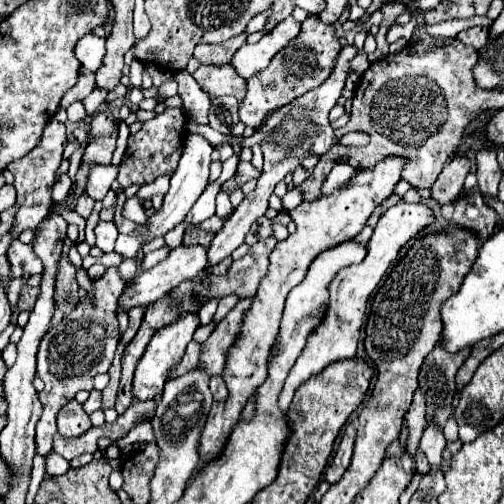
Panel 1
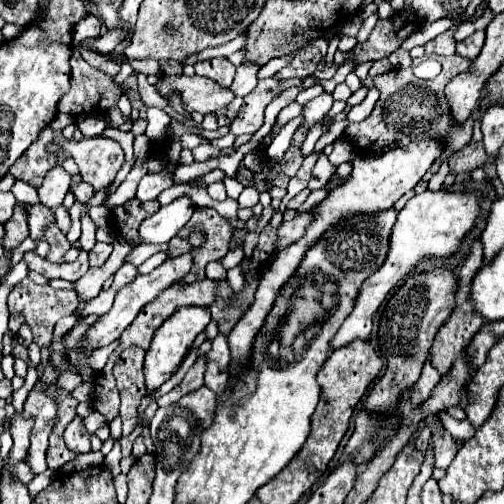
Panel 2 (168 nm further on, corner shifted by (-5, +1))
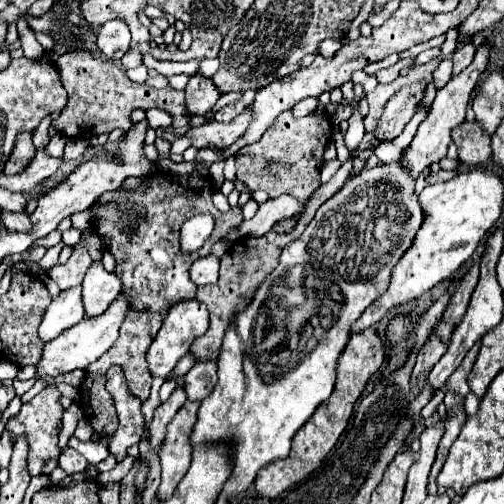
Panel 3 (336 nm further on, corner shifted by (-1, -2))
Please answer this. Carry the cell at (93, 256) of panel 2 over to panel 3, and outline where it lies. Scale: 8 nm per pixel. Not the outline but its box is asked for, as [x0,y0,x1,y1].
[83,261,121,317]

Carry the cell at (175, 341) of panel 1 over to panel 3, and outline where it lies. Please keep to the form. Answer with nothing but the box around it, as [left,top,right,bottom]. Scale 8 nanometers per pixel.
[147,299,209,377]

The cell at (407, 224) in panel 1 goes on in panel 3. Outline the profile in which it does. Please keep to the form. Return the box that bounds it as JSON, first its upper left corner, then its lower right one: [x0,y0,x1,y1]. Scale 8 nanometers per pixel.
[351,169,503,333]

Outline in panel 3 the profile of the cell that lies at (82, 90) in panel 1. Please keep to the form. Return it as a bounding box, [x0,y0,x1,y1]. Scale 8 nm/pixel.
[53,51,191,137]

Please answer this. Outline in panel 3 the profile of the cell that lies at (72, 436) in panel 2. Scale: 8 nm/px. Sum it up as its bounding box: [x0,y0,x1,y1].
[59,447,87,475]

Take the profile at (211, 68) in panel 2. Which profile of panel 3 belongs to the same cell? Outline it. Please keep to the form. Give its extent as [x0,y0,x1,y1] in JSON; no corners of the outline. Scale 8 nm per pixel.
[185,73,221,115]

